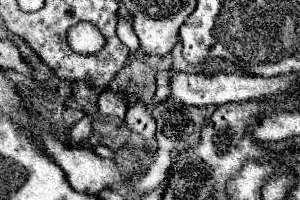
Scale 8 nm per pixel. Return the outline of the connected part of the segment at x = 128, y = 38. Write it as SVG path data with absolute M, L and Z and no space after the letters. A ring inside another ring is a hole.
M119 16L119 22L117 22L117 36L123 44L129 46L129 50L137 50L139 48L139 40L137 40L137 34L133 32L131 28L131 22L123 16Z

